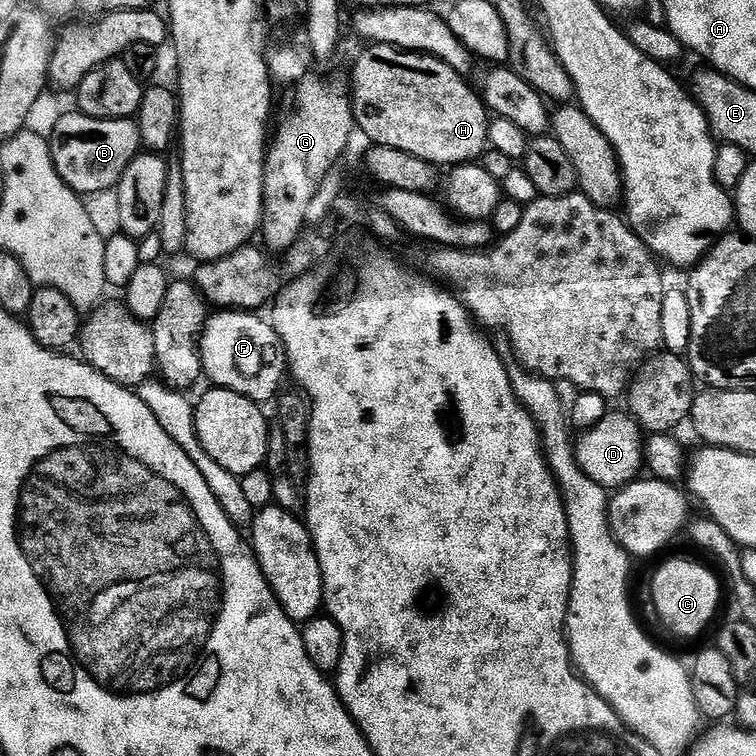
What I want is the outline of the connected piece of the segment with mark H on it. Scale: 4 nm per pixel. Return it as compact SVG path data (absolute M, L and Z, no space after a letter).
M373 43L360 56L350 79L352 115L357 129L372 139L373 145L390 146L406 154L414 154L437 166L464 166L476 162L489 147L490 112L483 99L467 84L461 73L446 62L422 52L393 48L390 44Z

